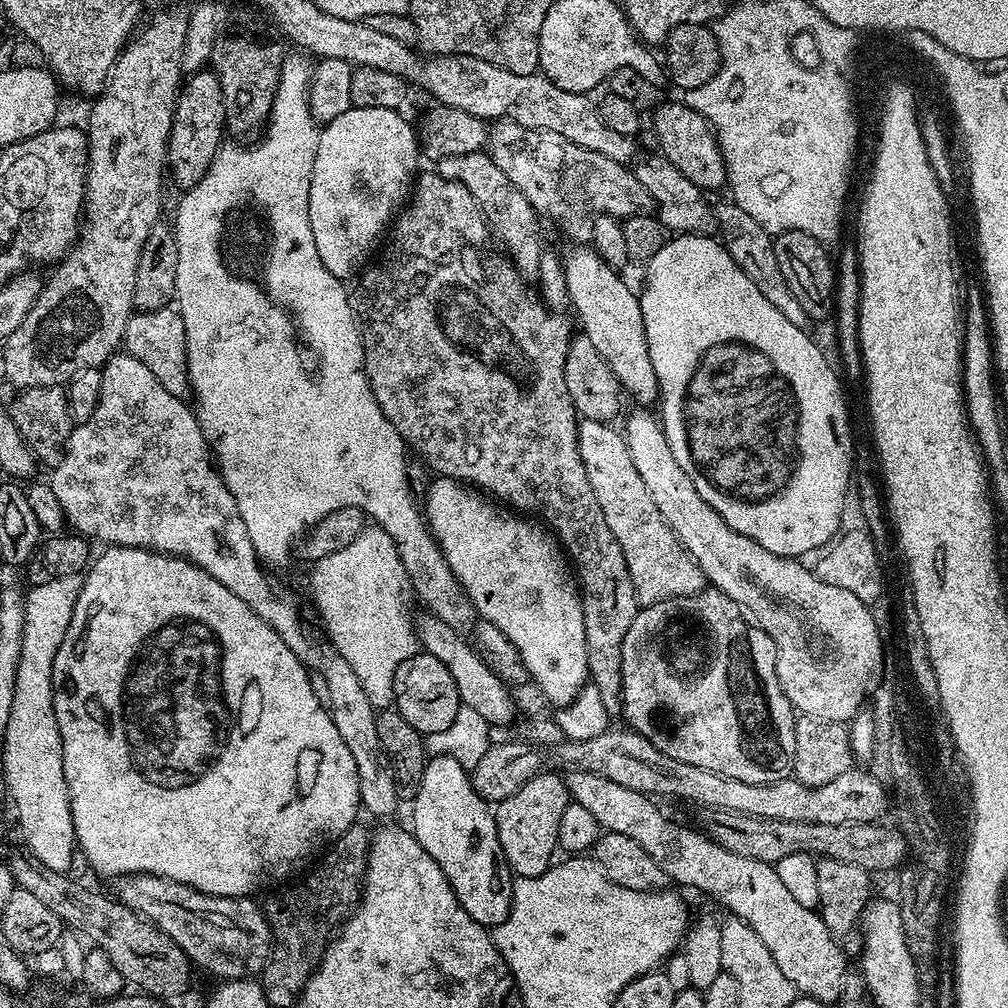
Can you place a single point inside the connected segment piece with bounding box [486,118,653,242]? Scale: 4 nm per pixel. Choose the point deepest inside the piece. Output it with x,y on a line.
555,176

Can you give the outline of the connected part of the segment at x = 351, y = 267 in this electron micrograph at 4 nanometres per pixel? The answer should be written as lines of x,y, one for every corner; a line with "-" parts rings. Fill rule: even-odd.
352,107
346,110
346,114
338,114
338,118
327,121
320,128
318,154
314,154
314,170
310,178
310,230
314,234
314,246
318,246
322,266
342,282
347,281
347,276
355,277
369,263
416,183
416,163
422,160
418,132
400,115
397,110

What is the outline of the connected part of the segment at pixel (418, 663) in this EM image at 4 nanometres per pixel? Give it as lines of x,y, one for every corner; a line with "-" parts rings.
423,650
416,651
413,656
406,658
406,662
402,662
402,666
398,666
394,674
392,698
395,711
400,712
402,718
406,718
406,722
410,722
410,726
414,726
414,730
418,730
425,737
438,730
446,730
446,726
454,722
454,714
458,714
458,710
462,707
458,686
454,686
454,678
450,678
450,670
446,670
446,666
438,662
438,658
434,658

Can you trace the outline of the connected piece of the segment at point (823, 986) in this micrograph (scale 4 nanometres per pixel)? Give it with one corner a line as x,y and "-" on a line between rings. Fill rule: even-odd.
570,770
564,775
564,784
567,786
568,795
575,804
585,807
598,819
603,831
623,834
634,839
663,870
667,879
672,879
684,886
696,888
712,896
727,908
735,919
740,919
762,938
762,943
766,950
770,950
770,958
778,962
778,970
794,982
797,993
801,996
809,996
819,1000
821,1005
828,1006
828,1003
839,1001
844,988
844,975
848,972
848,960
844,957
844,952
839,948
837,939
826,930
826,922
822,922
819,911
816,908
802,906
790,895
790,890
786,890
782,878
778,878
776,868
764,861
745,858
742,855
734,854
733,851
726,850
721,844
715,843
711,837
701,831
694,831
680,824
672,822
664,816
657,804
651,797
636,790
629,790
626,786
621,786
618,782
611,782
601,775
591,774
590,771

